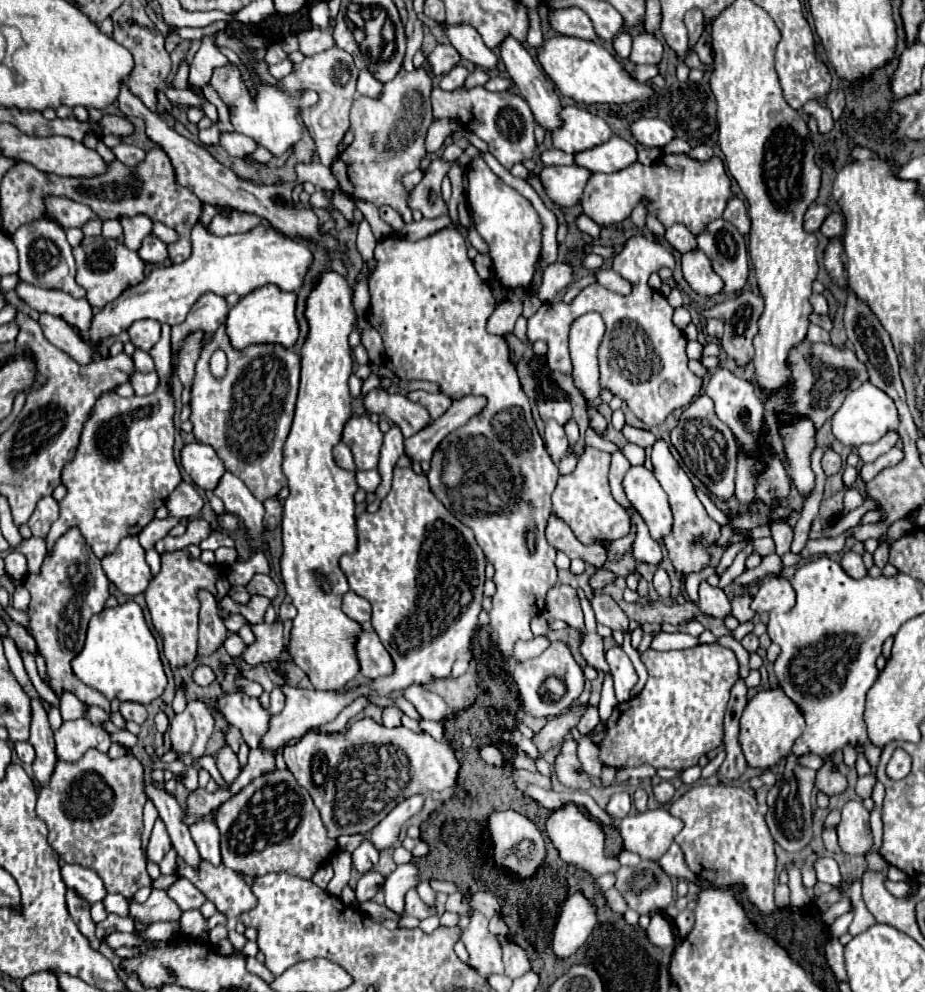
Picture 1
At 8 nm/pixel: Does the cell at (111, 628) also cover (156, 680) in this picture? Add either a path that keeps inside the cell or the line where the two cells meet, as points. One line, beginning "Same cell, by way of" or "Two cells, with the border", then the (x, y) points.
Same cell, by way of (158, 676)

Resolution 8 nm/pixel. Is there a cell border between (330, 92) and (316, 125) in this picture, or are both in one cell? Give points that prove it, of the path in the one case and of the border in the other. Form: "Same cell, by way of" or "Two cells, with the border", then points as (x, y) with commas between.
Same cell, by way of (315, 121)

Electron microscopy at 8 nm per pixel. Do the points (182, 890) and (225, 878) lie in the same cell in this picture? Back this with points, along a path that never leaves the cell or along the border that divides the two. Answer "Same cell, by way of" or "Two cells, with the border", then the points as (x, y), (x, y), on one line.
Two cells, with the border (177, 876), (189, 878), (193, 885), (208, 900)

